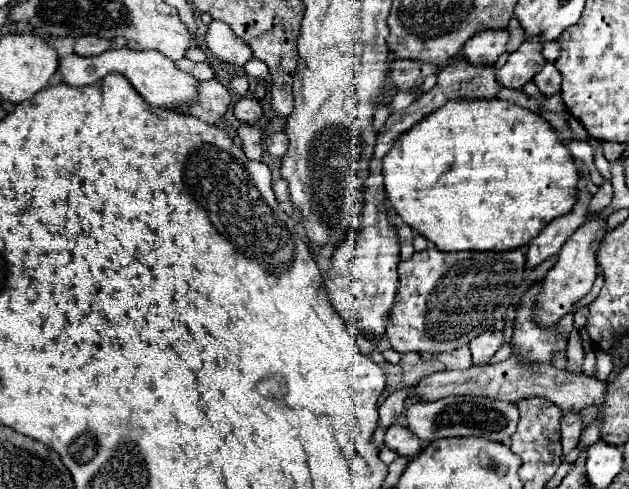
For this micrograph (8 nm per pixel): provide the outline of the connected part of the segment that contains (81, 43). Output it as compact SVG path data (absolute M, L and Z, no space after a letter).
M82 36L82 38L76 40L74 52L78 56L98 56L98 54L104 54L106 50L122 48L122 46L126 46L126 40L124 38L104 40L104 38L98 38L98 36Z

